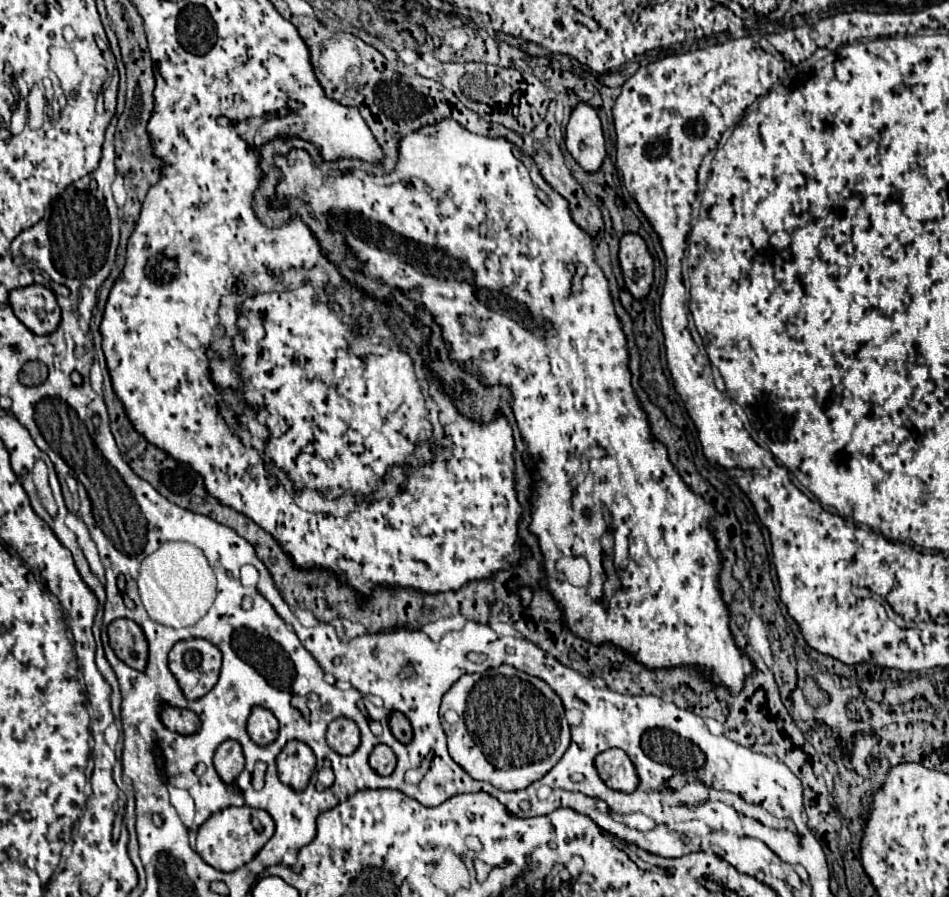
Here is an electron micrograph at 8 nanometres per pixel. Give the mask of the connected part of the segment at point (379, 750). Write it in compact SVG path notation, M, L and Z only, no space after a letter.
M377 745L369 755L369 765L379 775L391 775L395 769L395 753L387 745Z

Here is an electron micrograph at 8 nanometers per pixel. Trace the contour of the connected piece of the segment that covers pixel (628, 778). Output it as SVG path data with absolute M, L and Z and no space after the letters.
M607 749L595 757L599 777L609 789L631 793L637 787L637 775L631 761L621 749Z

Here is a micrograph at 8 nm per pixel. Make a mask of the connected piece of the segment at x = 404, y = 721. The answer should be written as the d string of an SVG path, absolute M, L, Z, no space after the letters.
M393 711L389 715L389 727L391 727L391 733L397 737L397 741L401 743L409 743L413 739L413 729L411 729L411 723L409 719L399 713L399 711Z

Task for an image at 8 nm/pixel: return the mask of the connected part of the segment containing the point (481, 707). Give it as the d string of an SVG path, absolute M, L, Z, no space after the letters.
M509 665L487 669L485 673L463 675L445 693L439 715L453 761L473 779L487 781L501 791L519 791L539 781L553 769L571 741L569 723L565 721L565 709L559 695L543 679L531 677Z

